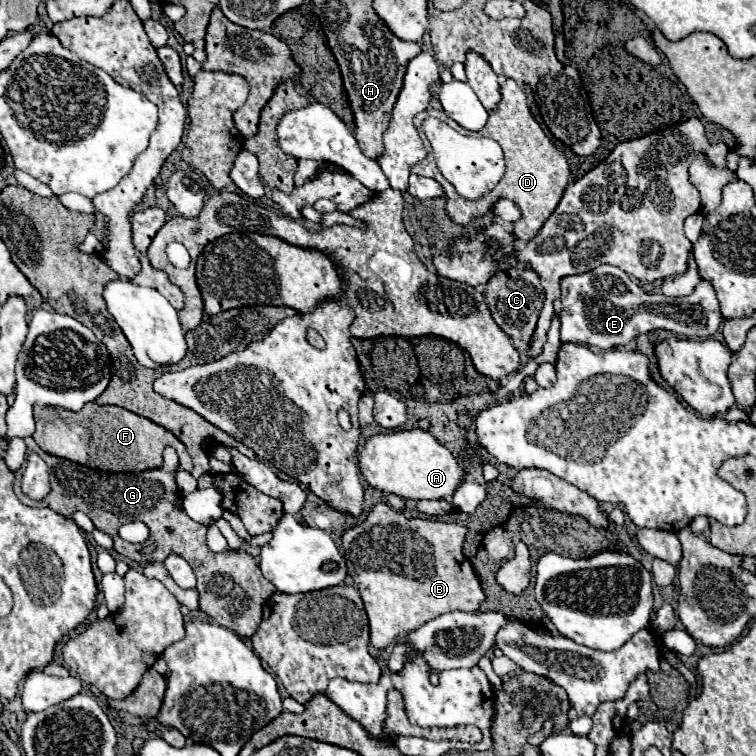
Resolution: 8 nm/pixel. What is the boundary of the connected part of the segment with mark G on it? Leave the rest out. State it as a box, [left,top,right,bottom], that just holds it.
[14,437,276,637]

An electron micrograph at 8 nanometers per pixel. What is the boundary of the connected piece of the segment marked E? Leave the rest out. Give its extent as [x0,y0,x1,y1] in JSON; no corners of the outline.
[560,265,722,349]

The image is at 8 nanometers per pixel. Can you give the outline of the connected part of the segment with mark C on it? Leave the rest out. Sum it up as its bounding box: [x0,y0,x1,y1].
[486,267,544,343]

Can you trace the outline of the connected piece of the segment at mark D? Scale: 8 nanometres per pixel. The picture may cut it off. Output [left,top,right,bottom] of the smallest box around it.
[412,79,570,239]

